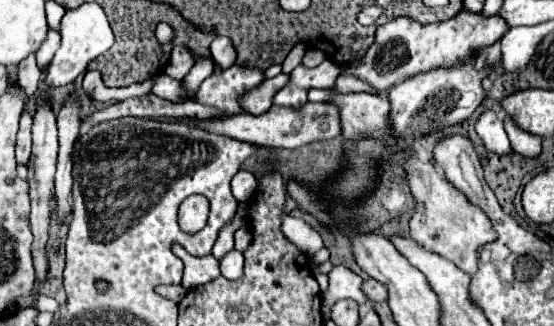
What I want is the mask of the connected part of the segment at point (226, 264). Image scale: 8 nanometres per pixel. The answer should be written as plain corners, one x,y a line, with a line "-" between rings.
231,250
229,254
225,254
221,260
221,274
229,280
237,280
241,278
241,272
243,272
243,254
237,252
237,250

